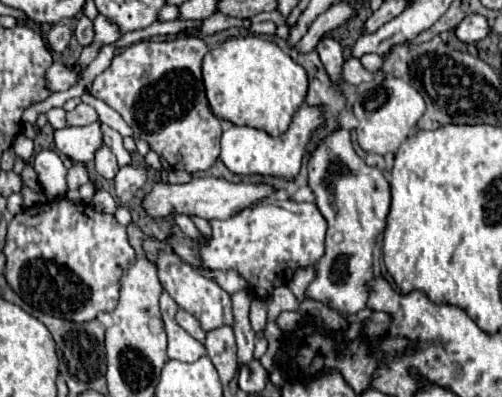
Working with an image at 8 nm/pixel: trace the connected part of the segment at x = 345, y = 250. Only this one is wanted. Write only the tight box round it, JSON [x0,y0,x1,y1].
[306,128,390,316]

